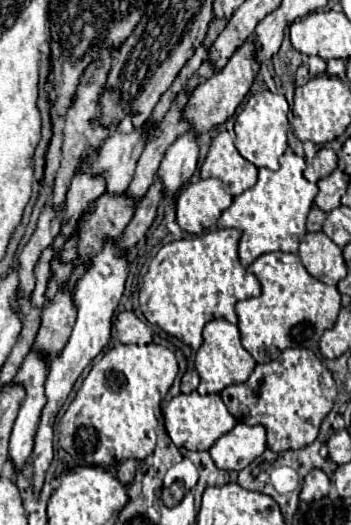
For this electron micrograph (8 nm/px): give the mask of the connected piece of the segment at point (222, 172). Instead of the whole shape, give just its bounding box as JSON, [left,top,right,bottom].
[201,131,257,195]

